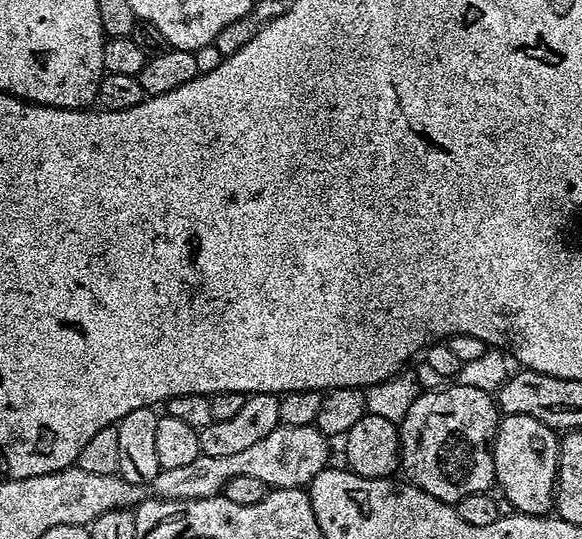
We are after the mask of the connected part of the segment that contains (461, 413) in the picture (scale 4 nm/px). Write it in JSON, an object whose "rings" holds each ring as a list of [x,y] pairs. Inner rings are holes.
{"rings":[[[456,382],[450,388],[422,391],[399,423],[401,433],[400,471],[408,483],[422,488],[444,504],[456,505],[467,494],[489,492],[494,487],[493,439],[499,409],[496,399],[475,386]]]}

